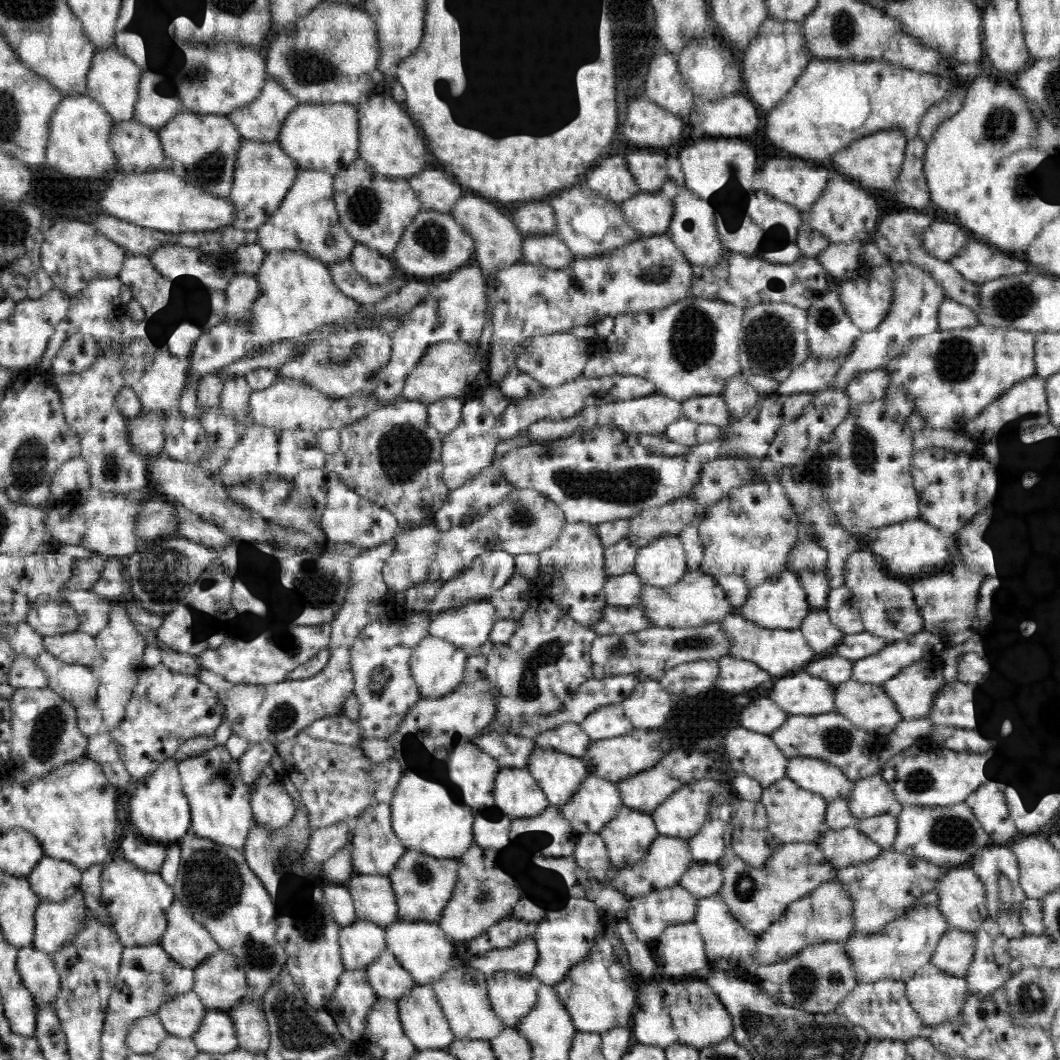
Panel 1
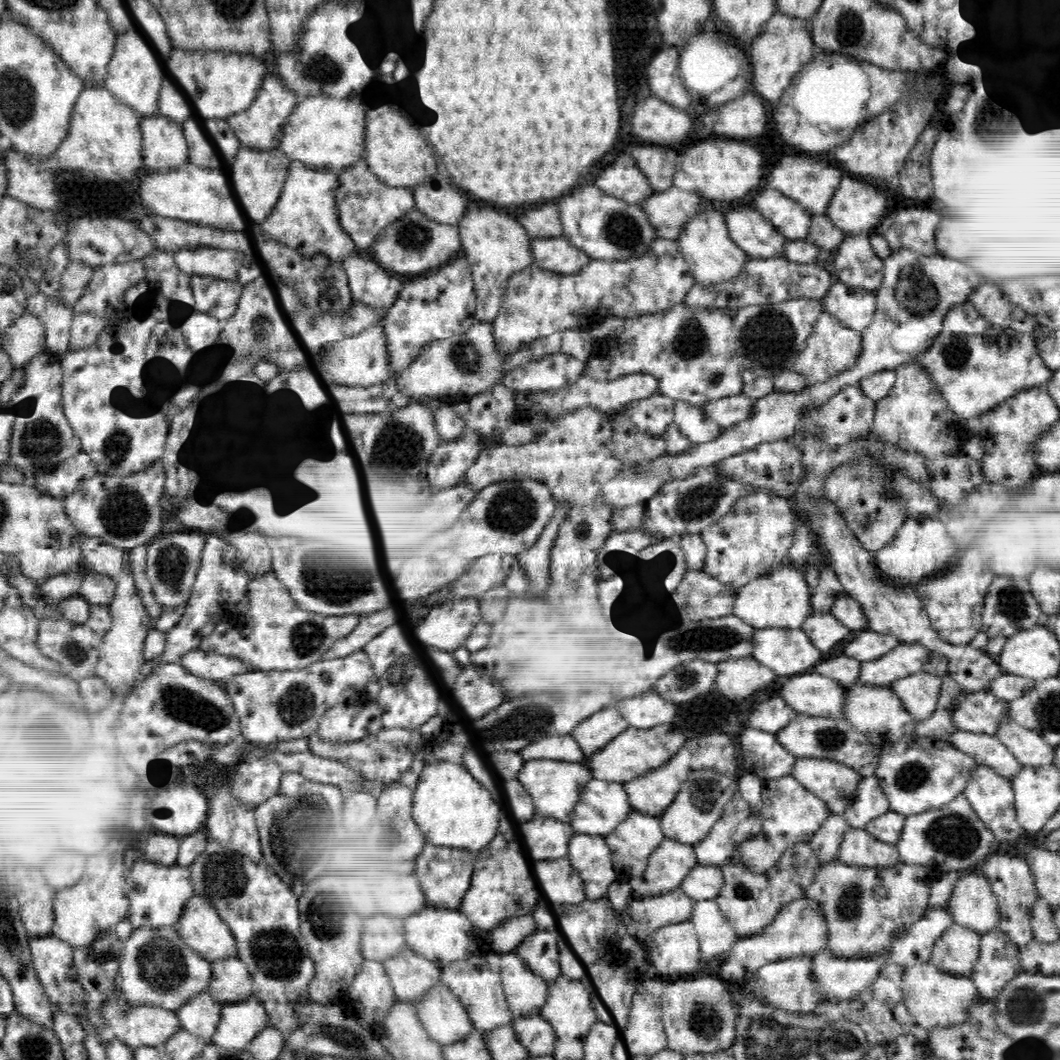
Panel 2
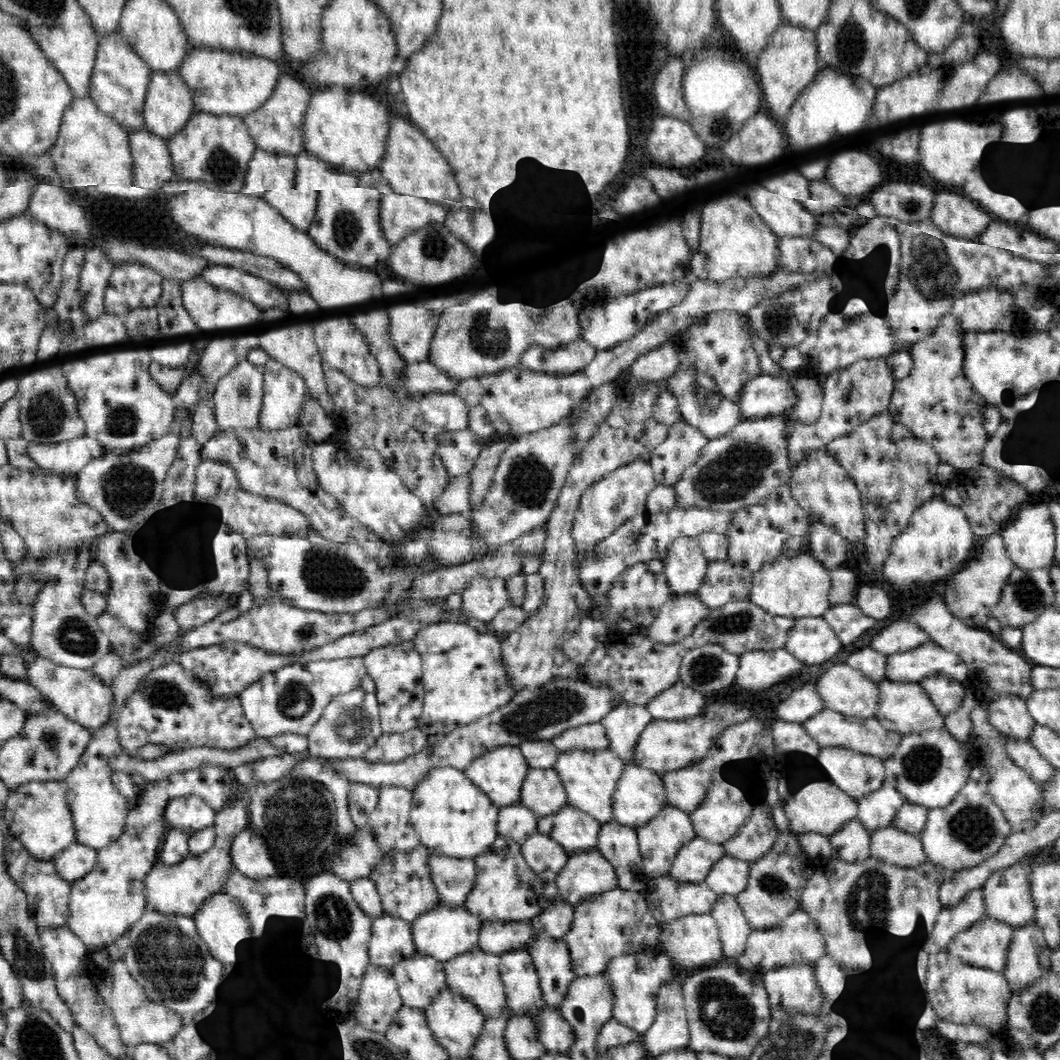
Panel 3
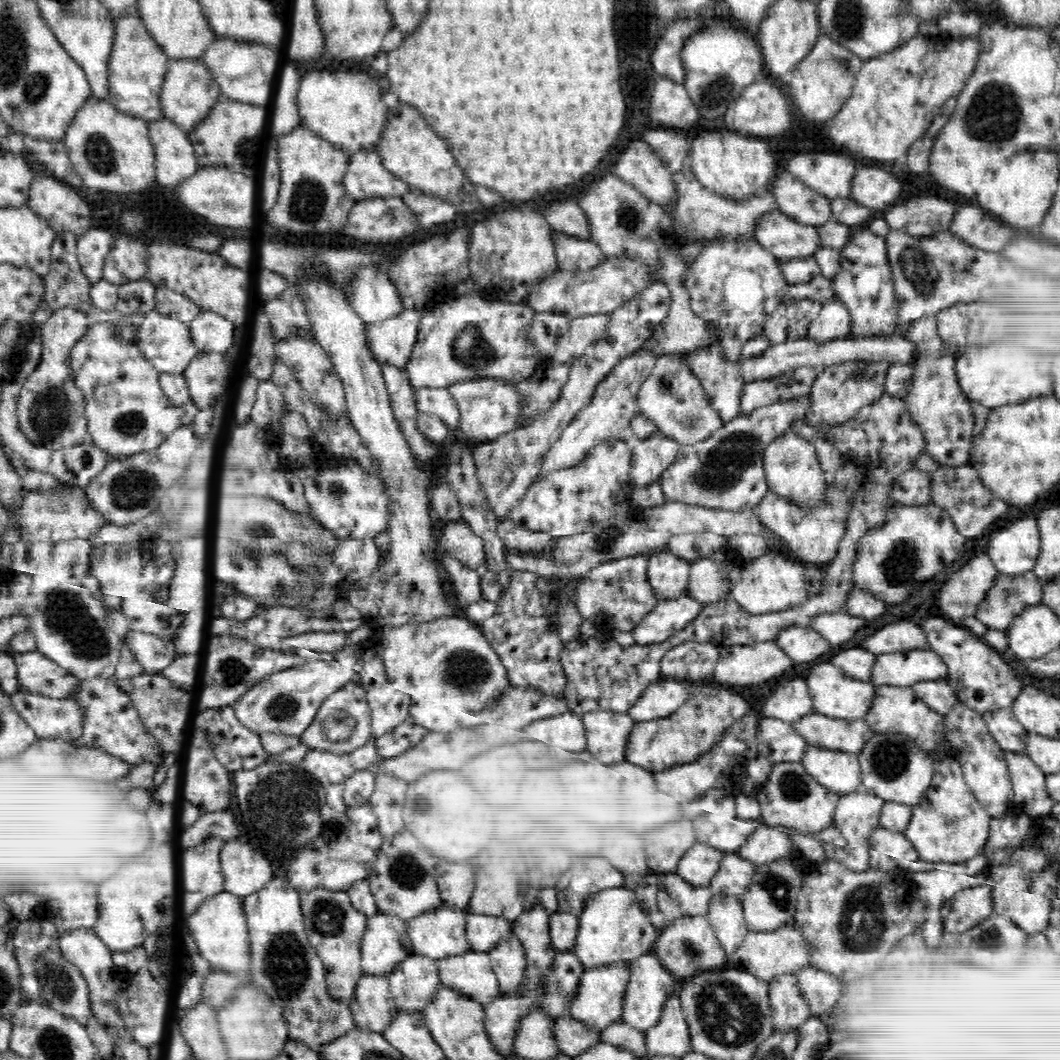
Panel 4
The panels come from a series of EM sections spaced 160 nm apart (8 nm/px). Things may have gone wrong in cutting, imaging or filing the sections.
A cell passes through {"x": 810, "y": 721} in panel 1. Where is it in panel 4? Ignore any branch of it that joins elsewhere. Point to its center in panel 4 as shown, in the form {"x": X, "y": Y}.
{"x": 824, "y": 732}

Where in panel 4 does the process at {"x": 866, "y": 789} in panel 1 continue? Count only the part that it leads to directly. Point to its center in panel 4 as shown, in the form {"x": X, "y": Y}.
{"x": 857, "y": 814}

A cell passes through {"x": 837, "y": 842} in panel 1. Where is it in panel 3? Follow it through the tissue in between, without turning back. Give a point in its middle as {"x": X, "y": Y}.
{"x": 891, "y": 845}

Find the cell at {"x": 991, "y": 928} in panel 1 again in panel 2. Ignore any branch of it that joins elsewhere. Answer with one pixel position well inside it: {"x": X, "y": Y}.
{"x": 1000, "y": 961}

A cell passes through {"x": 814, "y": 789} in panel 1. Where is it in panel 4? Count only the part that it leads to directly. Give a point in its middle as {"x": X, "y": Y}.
{"x": 838, "y": 770}

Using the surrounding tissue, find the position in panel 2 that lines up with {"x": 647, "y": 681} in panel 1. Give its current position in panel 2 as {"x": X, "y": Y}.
{"x": 639, "y": 685}

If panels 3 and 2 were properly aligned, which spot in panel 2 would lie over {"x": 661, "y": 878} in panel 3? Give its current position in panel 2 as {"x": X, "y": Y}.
{"x": 642, "y": 883}

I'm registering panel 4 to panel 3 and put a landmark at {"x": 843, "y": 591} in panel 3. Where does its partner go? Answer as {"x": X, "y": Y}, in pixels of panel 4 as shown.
{"x": 819, "y": 594}

